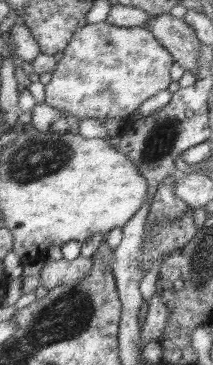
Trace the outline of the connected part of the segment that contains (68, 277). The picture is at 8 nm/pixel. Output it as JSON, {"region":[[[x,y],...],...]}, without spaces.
{"region":[[[78,256],[72,261],[61,258],[45,264],[40,271],[40,286],[47,290],[58,287],[74,286],[85,279],[92,270],[92,258]]]}

